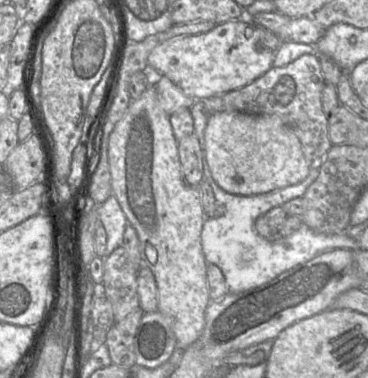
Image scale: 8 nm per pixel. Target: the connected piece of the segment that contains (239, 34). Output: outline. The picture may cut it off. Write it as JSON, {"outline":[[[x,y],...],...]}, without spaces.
{"outline":[[[250,18],[230,20],[217,24],[212,30],[197,35],[179,35],[157,45],[148,55],[147,66],[153,74],[169,78],[182,91],[195,100],[202,100],[240,89],[265,74],[273,67],[275,52],[267,47],[258,47],[260,28]]]}

